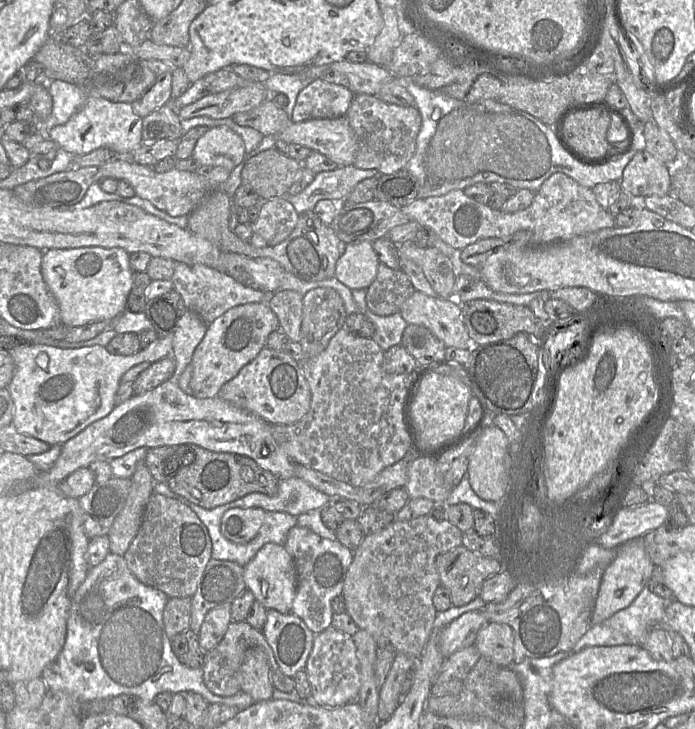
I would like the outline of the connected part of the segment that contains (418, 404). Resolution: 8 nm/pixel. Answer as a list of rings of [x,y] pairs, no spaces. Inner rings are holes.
[[[434,371],[422,379],[410,407],[412,427],[422,451],[435,451],[460,437],[465,426],[469,399],[467,385],[452,376]]]

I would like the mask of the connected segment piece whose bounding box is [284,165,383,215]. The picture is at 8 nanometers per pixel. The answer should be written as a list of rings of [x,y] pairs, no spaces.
[[[354,165],[338,166],[334,170],[315,174],[313,181],[300,193],[284,197],[300,215],[312,212],[320,200],[342,203],[359,182],[371,177],[379,178],[380,175],[383,174],[376,169],[359,169]]]

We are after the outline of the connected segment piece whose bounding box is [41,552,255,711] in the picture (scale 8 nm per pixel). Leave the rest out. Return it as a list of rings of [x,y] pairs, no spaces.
[[[110,552],[99,564],[90,567],[87,577],[76,590],[66,622],[66,637],[57,658],[47,665],[41,677],[49,692],[62,692],[78,703],[89,703],[130,694],[148,702],[161,692],[196,692],[209,703],[235,706],[239,711],[255,703],[245,692],[229,697],[213,694],[203,682],[203,668],[189,668],[175,656],[163,623],[163,611],[169,597],[162,591],[139,581],[128,568],[123,556]]]

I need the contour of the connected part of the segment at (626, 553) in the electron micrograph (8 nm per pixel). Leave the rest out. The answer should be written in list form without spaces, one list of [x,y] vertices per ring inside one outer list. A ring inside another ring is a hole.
[[[643,537],[635,538],[616,549],[615,559],[605,569],[595,606],[591,624],[602,624],[618,611],[628,607],[647,586],[655,565],[651,561],[644,545]]]

